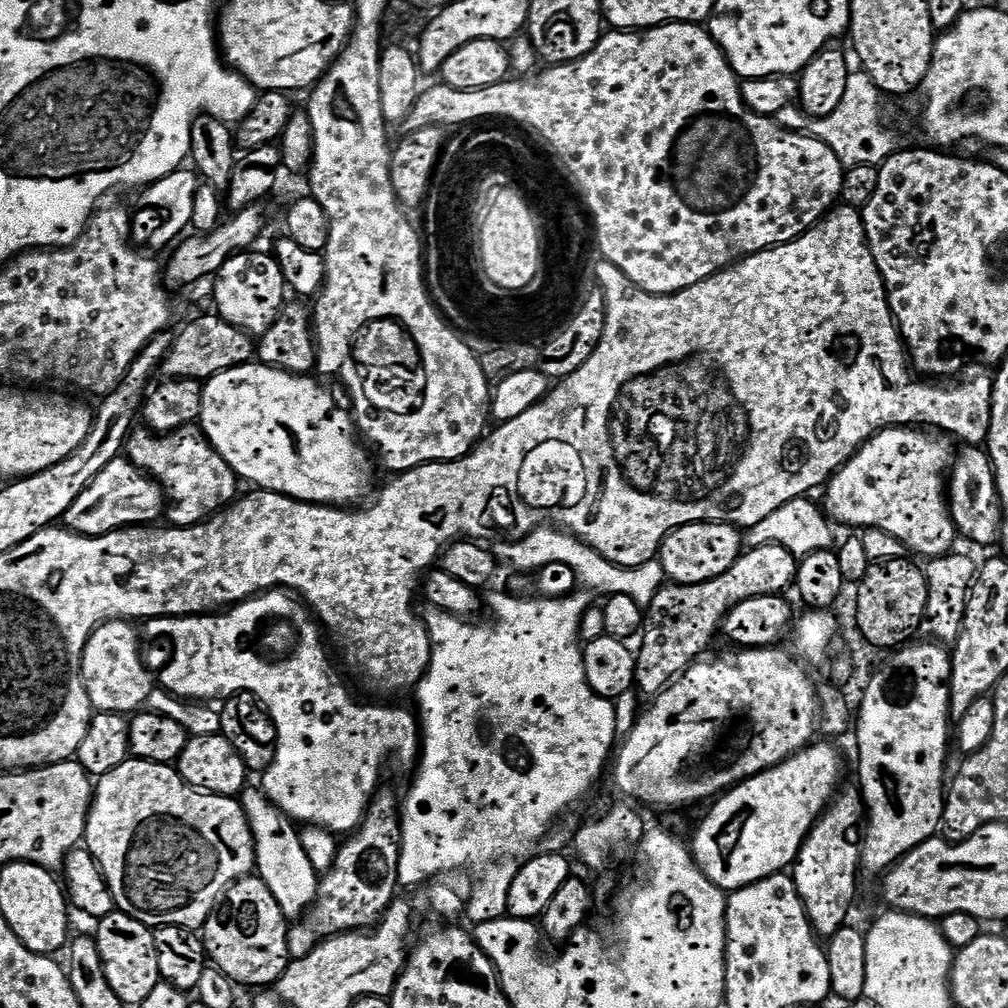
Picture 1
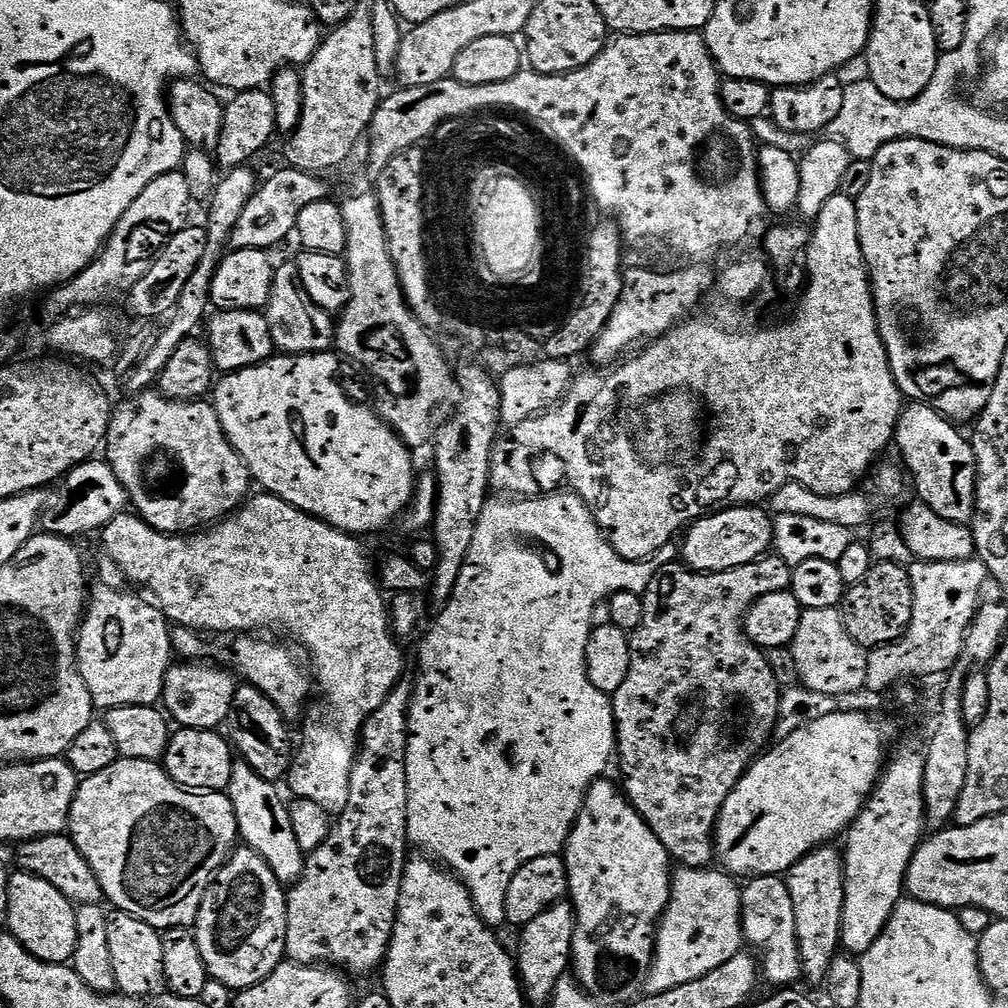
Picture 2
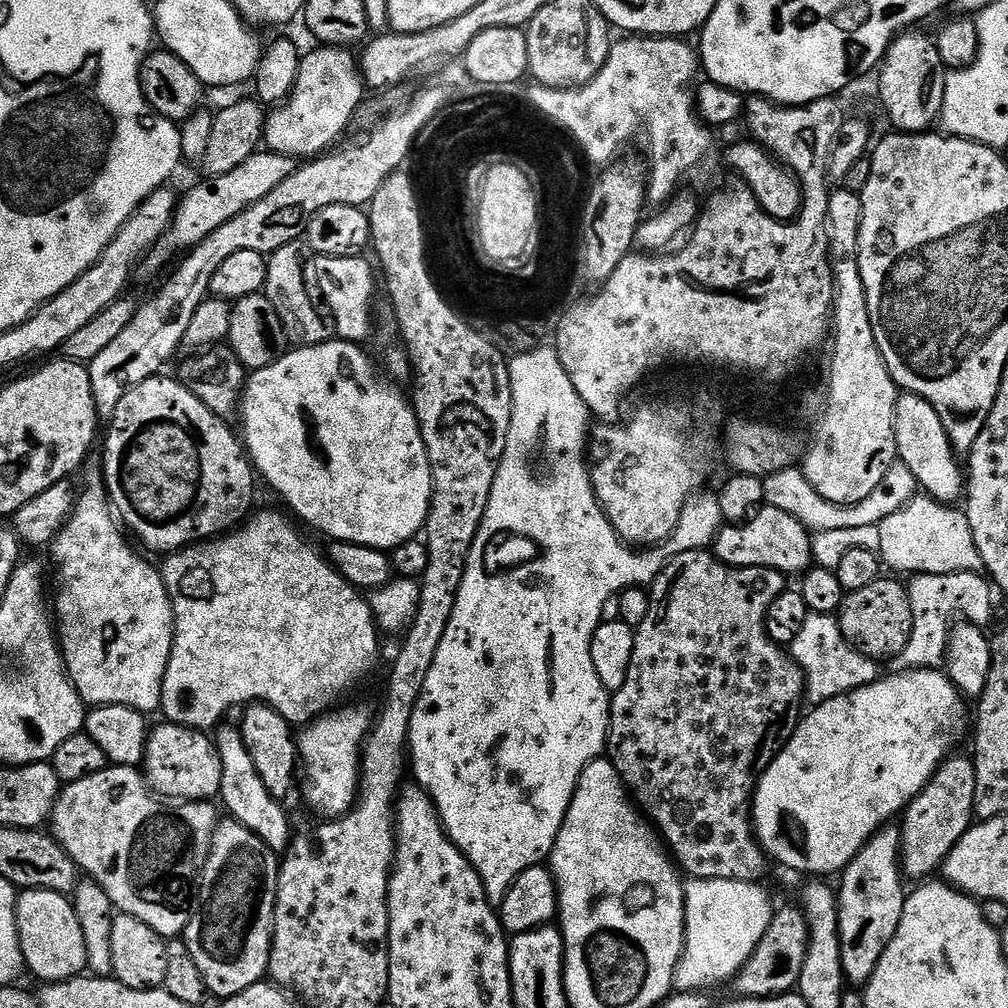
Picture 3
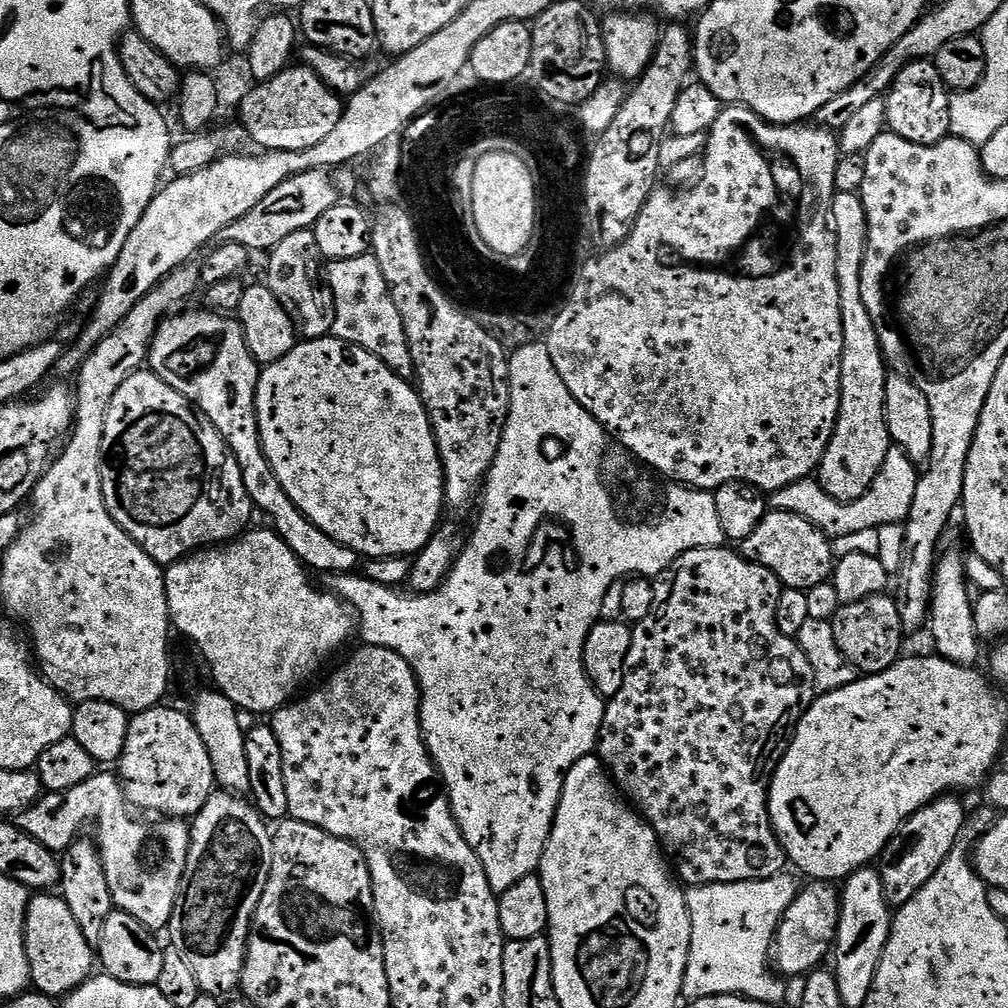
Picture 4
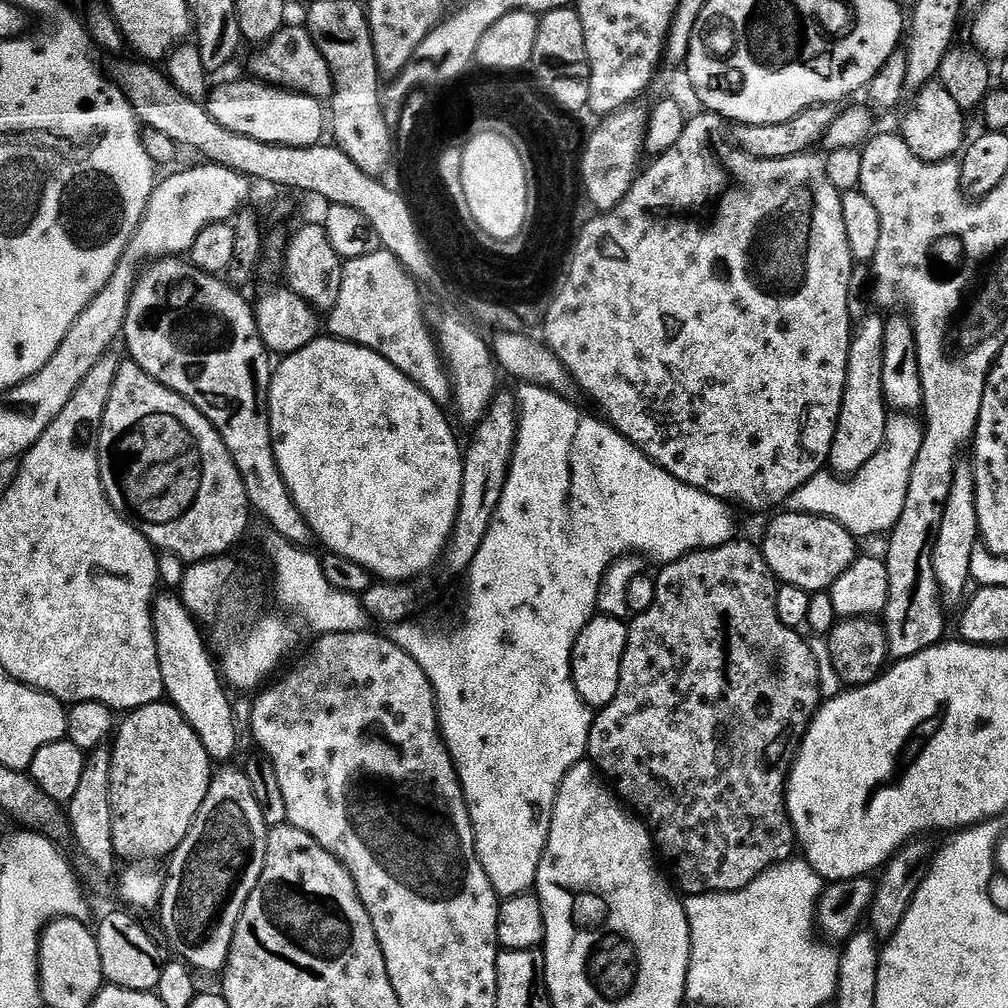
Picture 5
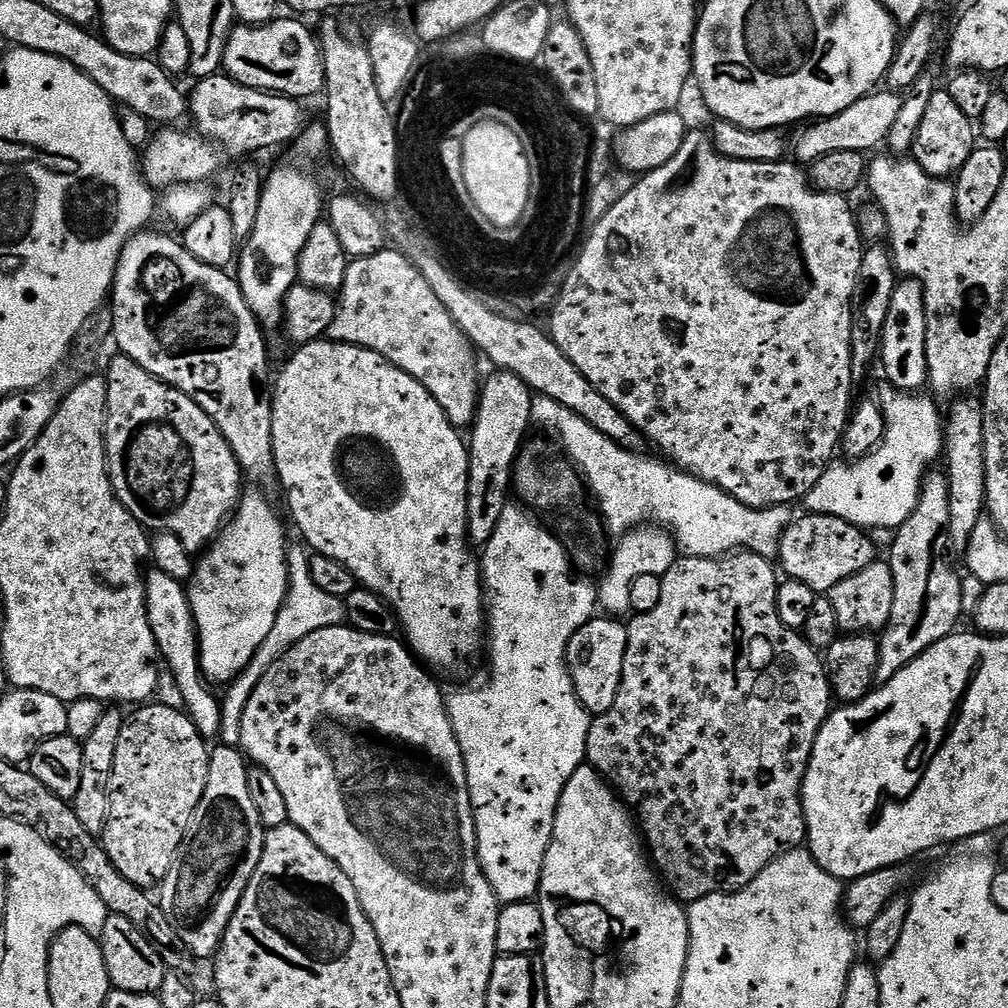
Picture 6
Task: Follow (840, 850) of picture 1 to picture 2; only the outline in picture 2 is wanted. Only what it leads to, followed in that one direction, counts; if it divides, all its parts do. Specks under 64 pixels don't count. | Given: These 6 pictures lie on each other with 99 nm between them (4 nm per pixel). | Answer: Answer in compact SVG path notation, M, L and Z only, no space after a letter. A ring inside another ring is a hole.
M835 847L816 848L806 854L792 868L786 879L790 902L794 902L794 926L800 951L800 970L803 979L823 985L828 978L830 962L841 951L842 906L846 898L844 889L844 858Z

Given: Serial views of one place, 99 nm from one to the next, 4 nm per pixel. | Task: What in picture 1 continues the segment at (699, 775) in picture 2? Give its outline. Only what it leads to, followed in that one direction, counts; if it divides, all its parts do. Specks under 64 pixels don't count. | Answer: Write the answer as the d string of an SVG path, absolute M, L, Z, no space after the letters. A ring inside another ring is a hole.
M764 544L749 548L736 559L734 566L726 574L707 580L701 584L665 583L658 590L654 602L646 605L643 617L640 648L636 652L637 689L654 698L663 692L681 672L705 655L704 652L718 636L728 615L735 604L755 596L775 596L787 593L796 578L798 560L794 554L776 544Z

